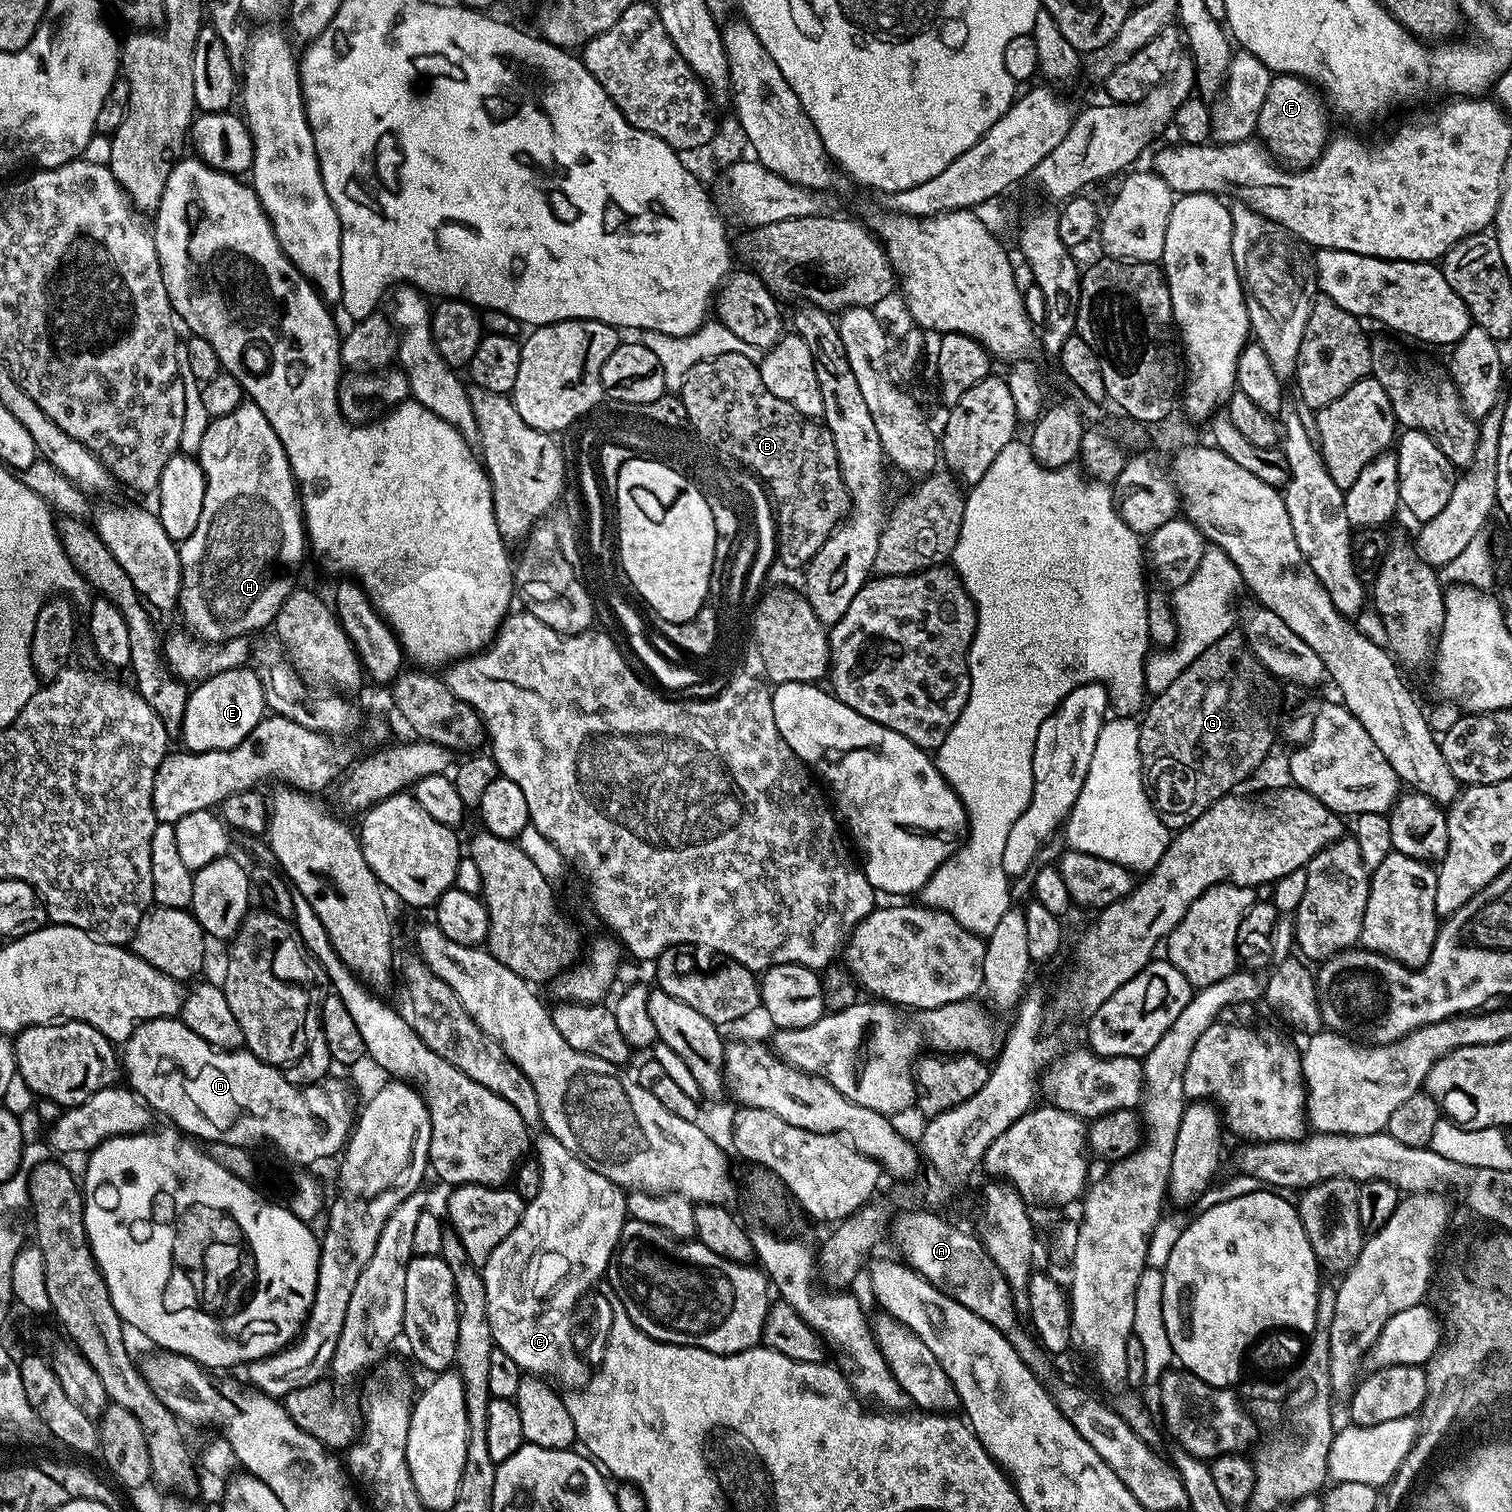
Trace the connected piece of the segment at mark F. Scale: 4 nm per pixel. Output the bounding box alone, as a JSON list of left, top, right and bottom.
[1255,75,1329,170]

